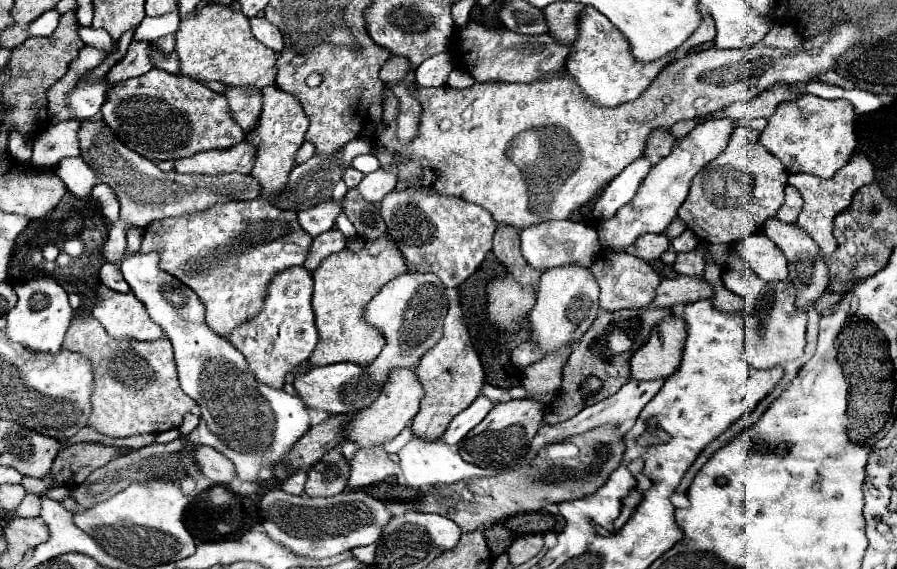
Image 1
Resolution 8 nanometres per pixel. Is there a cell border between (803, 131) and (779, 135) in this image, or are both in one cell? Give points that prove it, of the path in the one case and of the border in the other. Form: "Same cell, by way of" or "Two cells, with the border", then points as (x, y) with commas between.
Same cell, by way of (790, 128)

